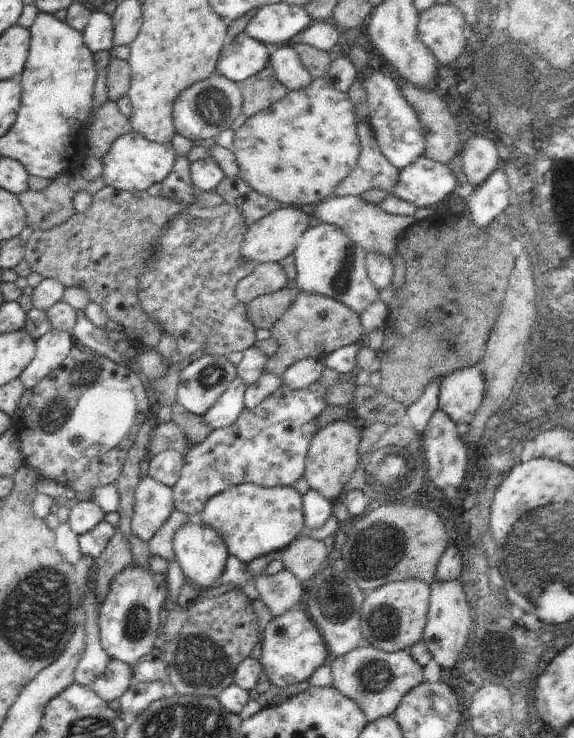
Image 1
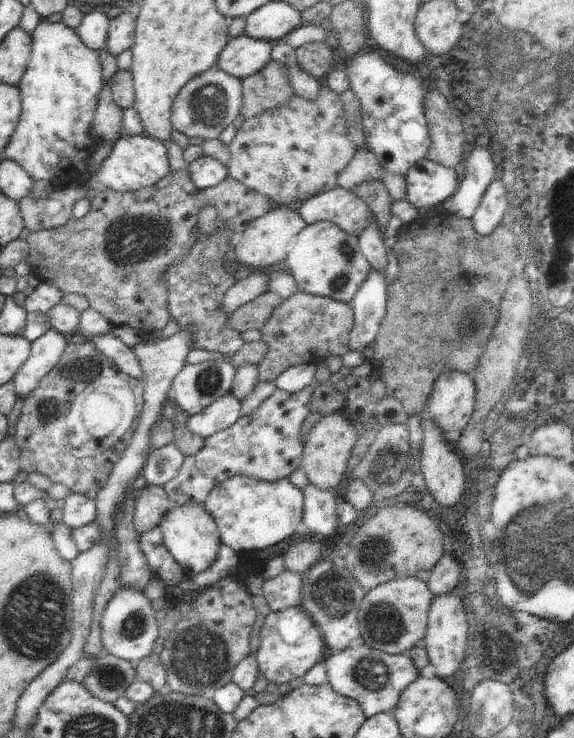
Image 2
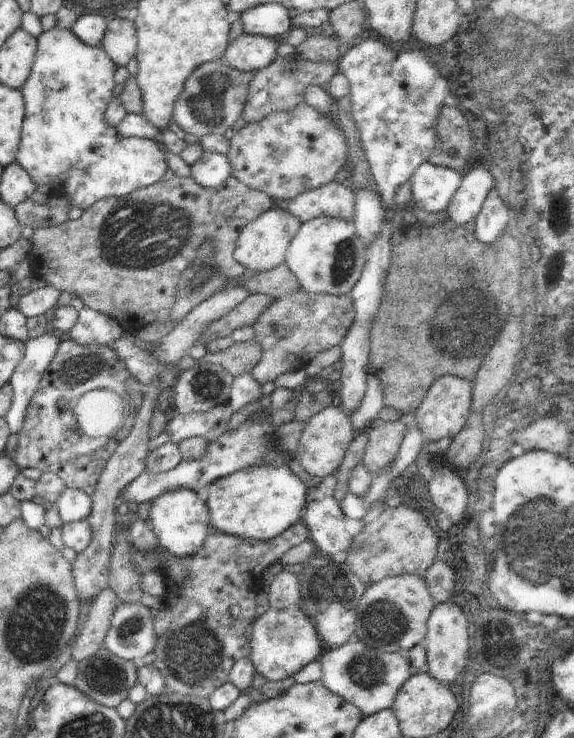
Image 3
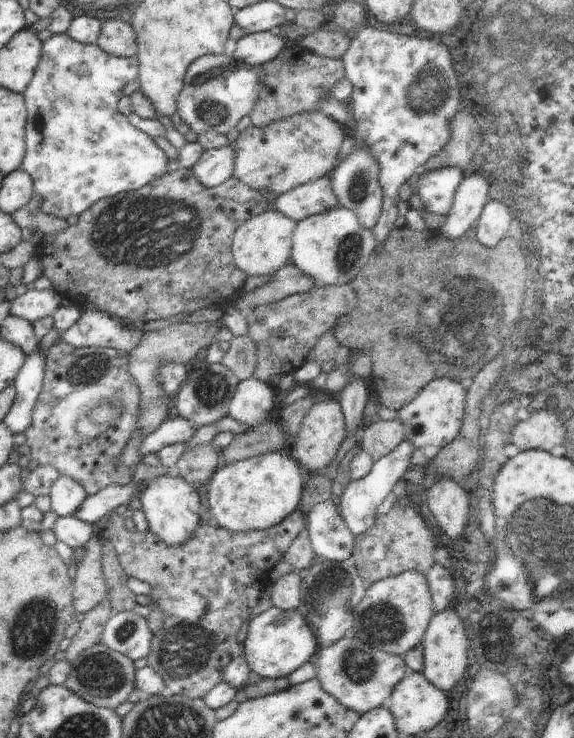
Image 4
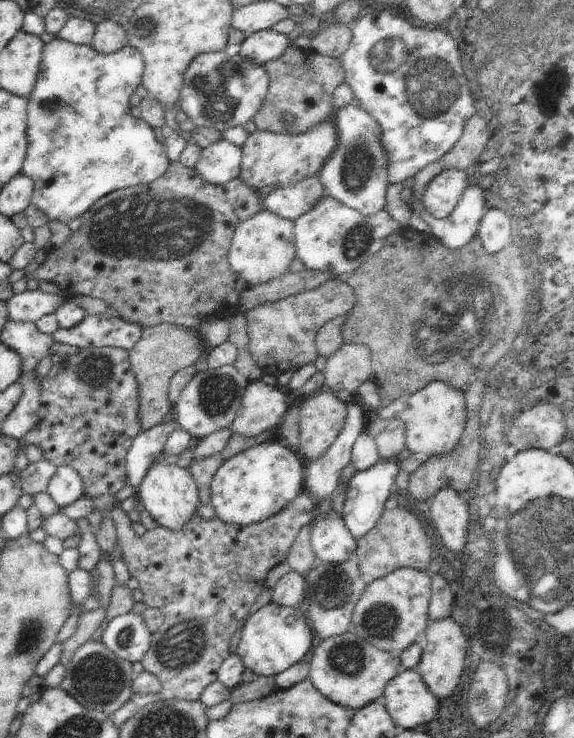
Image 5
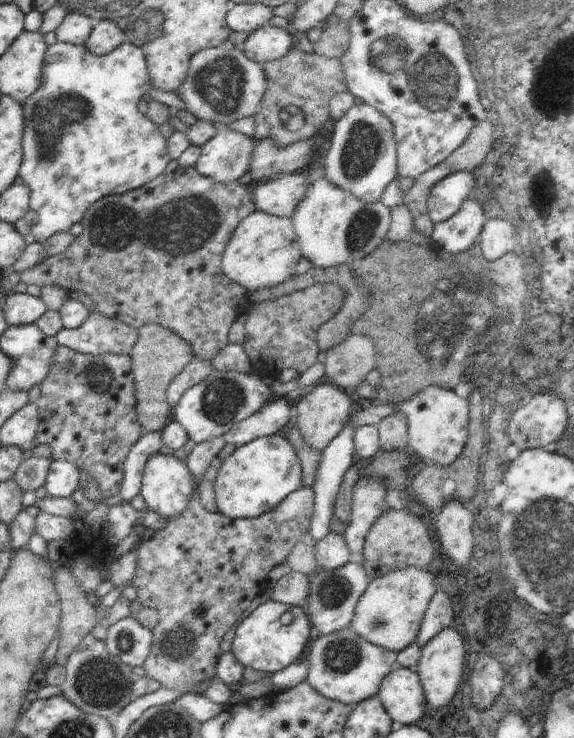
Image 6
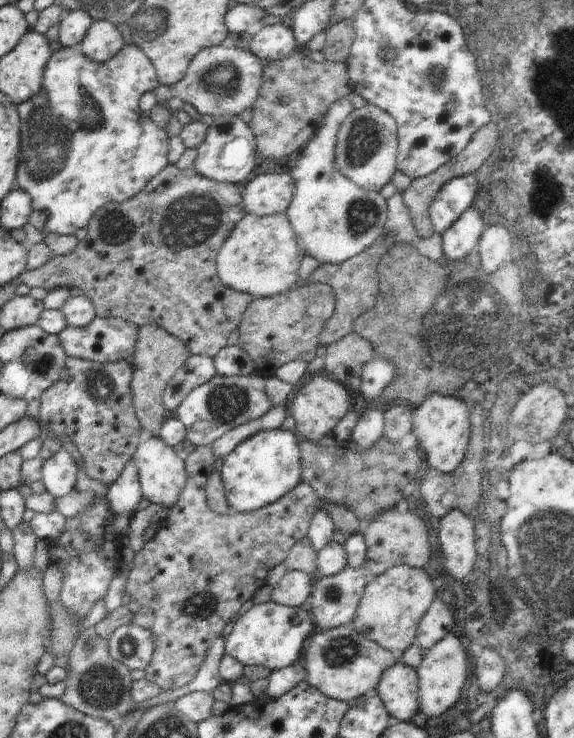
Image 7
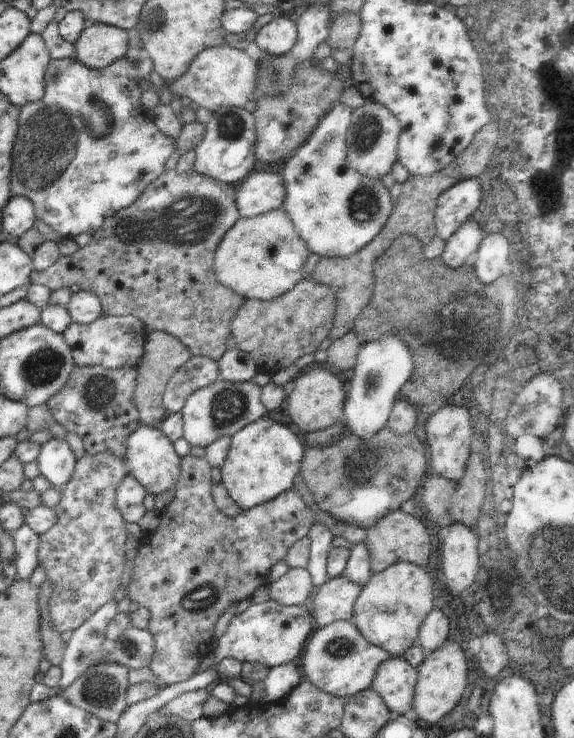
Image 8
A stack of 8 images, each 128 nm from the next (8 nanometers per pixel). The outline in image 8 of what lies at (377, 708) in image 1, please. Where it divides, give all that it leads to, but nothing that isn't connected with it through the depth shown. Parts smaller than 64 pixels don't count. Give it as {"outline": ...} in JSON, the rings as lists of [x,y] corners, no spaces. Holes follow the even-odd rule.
{"outline":[[[334,621],[316,628],[307,645],[301,659],[304,678],[322,692],[335,697],[350,698],[370,688],[378,667],[392,657],[387,650],[372,644],[350,621]]]}

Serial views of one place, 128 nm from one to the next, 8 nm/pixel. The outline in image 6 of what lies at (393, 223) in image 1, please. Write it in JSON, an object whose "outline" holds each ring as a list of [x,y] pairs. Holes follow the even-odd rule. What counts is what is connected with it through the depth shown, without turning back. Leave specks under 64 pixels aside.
{"outline":[[[304,170],[257,184],[252,188],[255,210],[279,217],[291,217],[310,189],[310,178]]]}

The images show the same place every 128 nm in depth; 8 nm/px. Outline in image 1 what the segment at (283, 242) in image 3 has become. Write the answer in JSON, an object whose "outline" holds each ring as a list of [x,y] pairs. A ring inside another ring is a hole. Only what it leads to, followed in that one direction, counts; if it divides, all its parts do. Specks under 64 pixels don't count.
{"outline":[[[280,208],[261,220],[254,222],[246,230],[244,241],[240,246],[241,257],[246,261],[258,261],[259,263],[280,262],[294,253],[302,239],[302,234],[309,228],[310,215],[305,214],[298,208]]]}

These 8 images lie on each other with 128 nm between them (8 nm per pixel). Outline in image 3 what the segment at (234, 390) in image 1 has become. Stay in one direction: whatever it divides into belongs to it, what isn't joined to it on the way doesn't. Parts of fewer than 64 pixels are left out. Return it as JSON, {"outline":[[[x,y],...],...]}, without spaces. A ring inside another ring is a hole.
{"outline":[[[226,403],[215,406],[205,413],[190,413],[170,418],[166,430],[172,434],[172,443],[190,437],[204,437],[207,441],[216,440],[223,432],[229,430],[229,422],[234,416],[233,408]]]}

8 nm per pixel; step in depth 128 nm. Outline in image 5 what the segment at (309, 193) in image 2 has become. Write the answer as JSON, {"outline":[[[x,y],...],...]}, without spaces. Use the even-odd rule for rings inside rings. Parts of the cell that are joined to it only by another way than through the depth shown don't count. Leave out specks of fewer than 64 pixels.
{"outline":[[[328,118],[300,134],[278,134],[259,131],[248,134],[241,146],[242,160],[239,177],[246,185],[260,192],[271,188],[285,187],[303,178],[318,175],[339,143],[333,118]]]}

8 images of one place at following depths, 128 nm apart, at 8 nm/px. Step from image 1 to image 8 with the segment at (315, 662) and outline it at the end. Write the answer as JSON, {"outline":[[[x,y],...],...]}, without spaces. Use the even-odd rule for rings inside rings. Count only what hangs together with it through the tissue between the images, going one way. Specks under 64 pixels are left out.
{"outline":[[[268,598],[233,617],[212,652],[218,663],[228,657],[241,663],[257,662],[271,669],[294,661],[303,652],[304,642],[314,627],[312,612],[303,605],[288,606]]]}

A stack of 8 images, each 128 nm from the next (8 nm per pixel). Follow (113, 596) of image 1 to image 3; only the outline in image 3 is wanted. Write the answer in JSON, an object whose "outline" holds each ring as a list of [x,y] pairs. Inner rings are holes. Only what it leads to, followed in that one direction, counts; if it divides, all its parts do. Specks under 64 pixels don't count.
{"outline":[[[119,600],[103,648],[127,661],[144,658],[154,651],[158,637],[150,611],[140,602],[122,603]]]}

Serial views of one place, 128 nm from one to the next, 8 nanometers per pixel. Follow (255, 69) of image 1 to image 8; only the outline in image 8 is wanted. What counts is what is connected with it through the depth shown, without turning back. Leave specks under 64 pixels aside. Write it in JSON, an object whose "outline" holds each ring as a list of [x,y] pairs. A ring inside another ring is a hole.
{"outline":[[[277,15],[258,31],[254,41],[262,52],[277,57],[286,54],[296,44],[297,36],[296,23]]]}

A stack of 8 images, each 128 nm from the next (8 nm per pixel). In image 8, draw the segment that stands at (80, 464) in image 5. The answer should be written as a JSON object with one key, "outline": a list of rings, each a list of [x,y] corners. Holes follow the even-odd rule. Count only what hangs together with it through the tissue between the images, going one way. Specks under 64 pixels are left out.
{"outline":[[[75,364],[62,390],[46,406],[58,425],[80,436],[88,454],[112,452],[122,459],[127,451],[127,438],[138,428],[139,412],[133,399],[136,383],[136,366],[105,369],[100,365]]]}

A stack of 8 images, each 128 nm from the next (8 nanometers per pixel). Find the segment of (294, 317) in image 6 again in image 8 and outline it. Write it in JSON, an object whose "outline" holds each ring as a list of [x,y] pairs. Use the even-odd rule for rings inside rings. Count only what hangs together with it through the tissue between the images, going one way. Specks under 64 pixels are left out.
{"outline":[[[309,279],[300,281],[292,290],[278,298],[261,301],[246,299],[236,313],[231,324],[231,334],[236,336],[237,347],[249,354],[258,365],[258,372],[268,373],[288,368],[304,355],[314,354],[319,350],[322,340],[329,336],[333,327],[333,318],[337,307],[335,292],[324,283],[315,283]]]}

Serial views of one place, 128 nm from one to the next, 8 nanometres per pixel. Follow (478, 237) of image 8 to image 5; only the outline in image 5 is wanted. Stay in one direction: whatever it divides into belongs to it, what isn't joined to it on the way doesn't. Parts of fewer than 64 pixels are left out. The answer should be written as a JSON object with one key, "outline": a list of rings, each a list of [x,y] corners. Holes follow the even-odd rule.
{"outline":[[[468,185],[456,208],[443,219],[437,219],[432,216],[424,207],[420,201],[413,202],[414,212],[418,212],[420,216],[430,225],[430,233],[432,233],[444,246],[451,248],[453,251],[461,249],[464,245],[467,245],[477,234],[477,230],[481,221],[481,218],[485,215],[488,209],[488,204],[485,198],[485,189],[477,185]]]}

